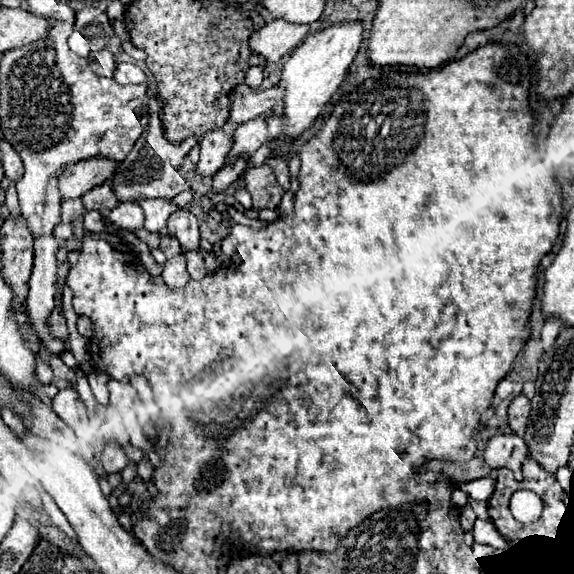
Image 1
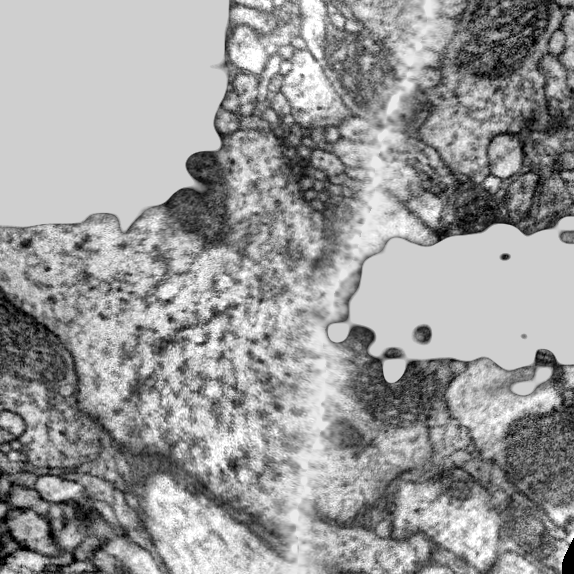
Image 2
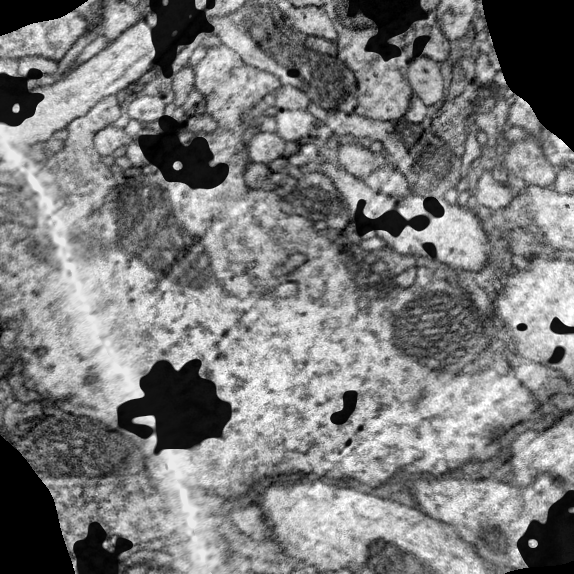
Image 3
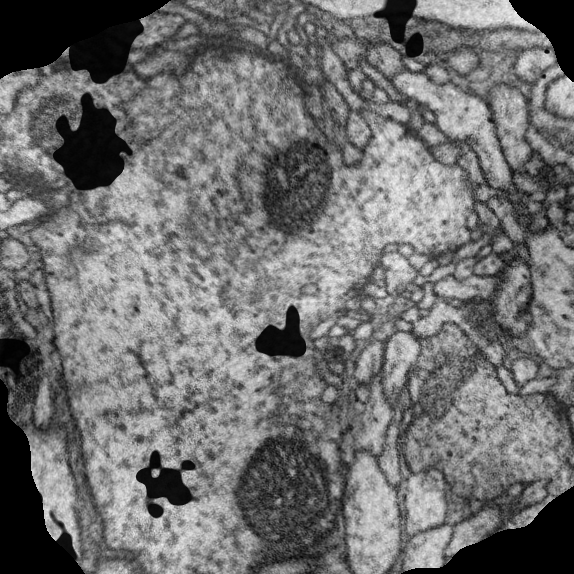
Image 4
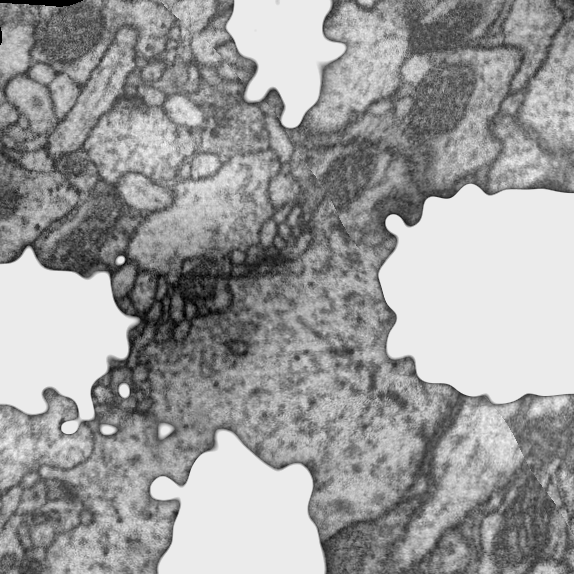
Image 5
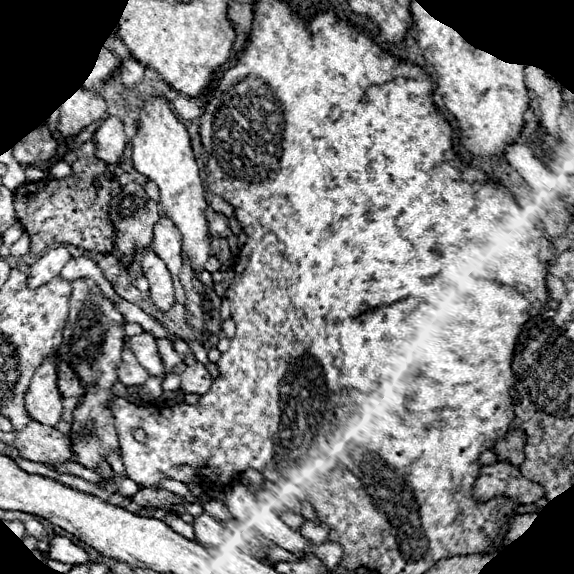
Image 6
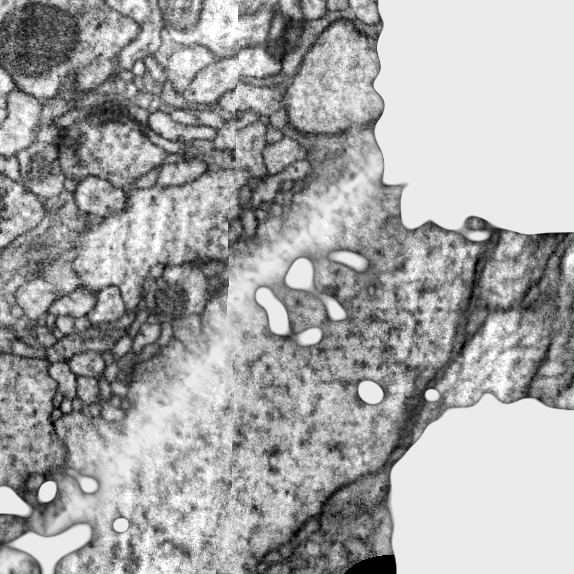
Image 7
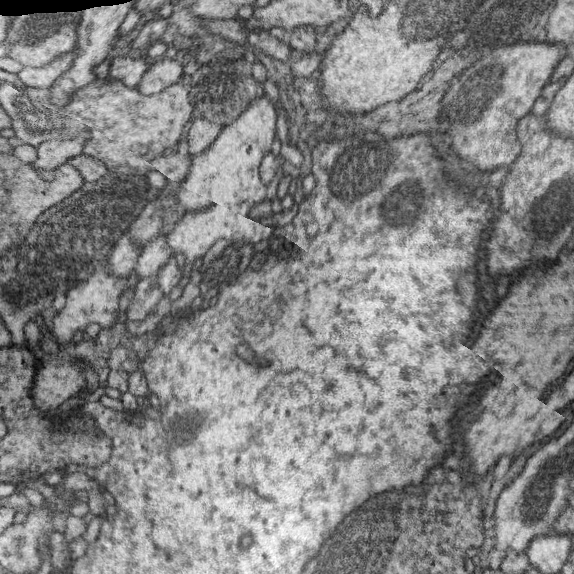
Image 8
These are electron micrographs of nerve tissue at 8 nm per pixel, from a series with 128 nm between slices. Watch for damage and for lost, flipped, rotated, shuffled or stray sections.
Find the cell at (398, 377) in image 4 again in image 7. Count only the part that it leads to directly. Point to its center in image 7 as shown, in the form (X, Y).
(94, 196)

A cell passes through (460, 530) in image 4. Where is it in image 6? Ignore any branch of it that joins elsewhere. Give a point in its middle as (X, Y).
(37, 147)

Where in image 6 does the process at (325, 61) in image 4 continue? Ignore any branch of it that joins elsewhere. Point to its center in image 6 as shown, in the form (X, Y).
(312, 568)

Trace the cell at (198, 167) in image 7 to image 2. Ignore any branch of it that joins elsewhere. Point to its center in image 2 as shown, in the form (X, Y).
(428, 207)

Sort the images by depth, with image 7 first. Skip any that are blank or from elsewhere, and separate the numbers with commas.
7, 5, 8, 2, 3, 6, 1, 4

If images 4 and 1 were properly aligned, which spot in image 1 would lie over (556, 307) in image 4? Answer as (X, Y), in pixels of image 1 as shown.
(77, 121)

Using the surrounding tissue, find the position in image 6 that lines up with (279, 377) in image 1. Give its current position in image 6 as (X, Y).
(317, 373)

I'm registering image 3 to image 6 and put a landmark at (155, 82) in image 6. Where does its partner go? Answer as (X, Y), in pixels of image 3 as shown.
(536, 273)

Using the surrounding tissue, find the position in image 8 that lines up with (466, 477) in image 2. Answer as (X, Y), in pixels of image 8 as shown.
(480, 71)

